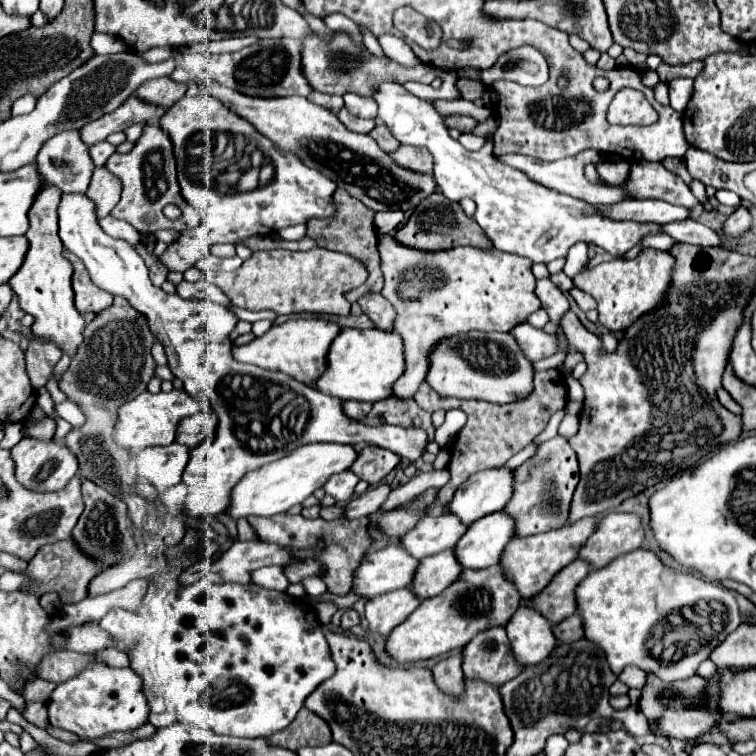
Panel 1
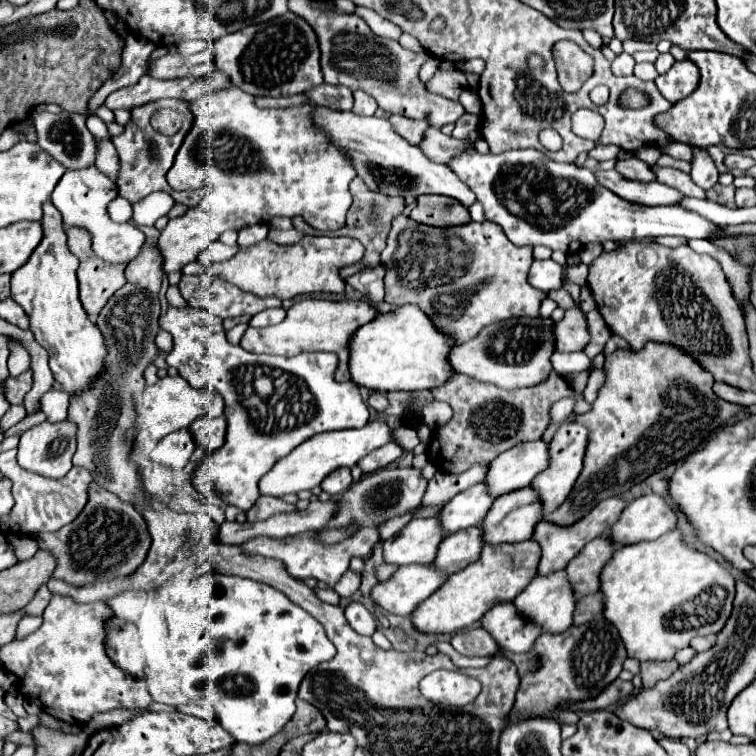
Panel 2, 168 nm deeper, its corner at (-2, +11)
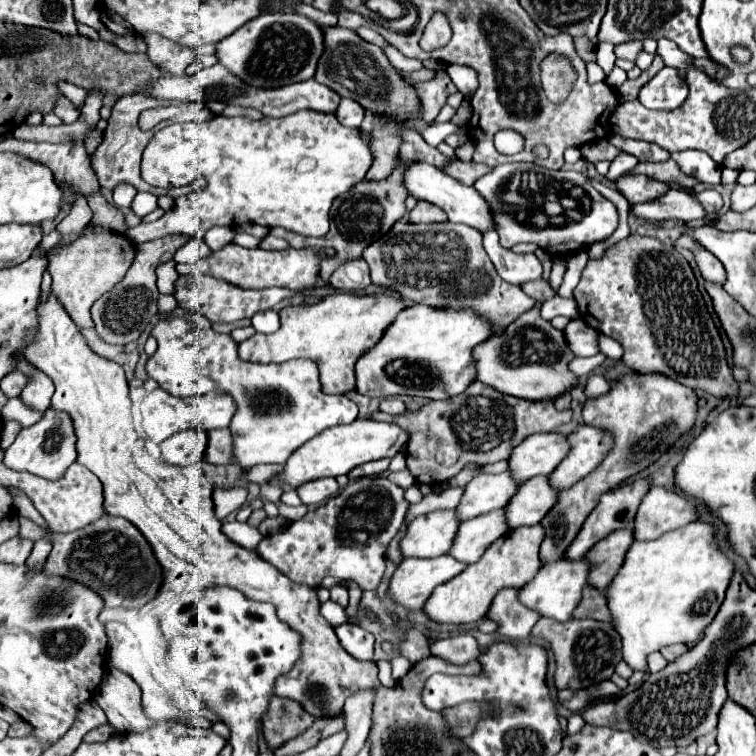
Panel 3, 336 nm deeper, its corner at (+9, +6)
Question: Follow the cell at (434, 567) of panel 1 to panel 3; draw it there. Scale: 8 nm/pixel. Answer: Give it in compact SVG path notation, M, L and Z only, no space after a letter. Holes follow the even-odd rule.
M505 509L491 511L481 517L473 517L469 521L463 521L459 527L459 533L453 541L451 555L465 563L475 563L481 559L485 549L503 537L507 533L507 517Z

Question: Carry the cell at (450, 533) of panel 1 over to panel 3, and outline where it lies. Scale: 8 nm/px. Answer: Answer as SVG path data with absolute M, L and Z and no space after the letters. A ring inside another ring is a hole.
M509 471L503 473L489 473L489 475L477 475L467 487L465 495L457 507L457 513L461 521L473 519L477 515L485 515L489 511L501 509L509 503L509 497L513 497L519 489L519 483L513 481Z

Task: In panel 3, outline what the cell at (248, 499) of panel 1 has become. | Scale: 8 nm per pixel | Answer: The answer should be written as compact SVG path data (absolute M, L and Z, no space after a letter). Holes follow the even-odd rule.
M357 419L349 425L337 425L337 429L327 429L325 433L319 433L317 437L313 437L313 441L307 441L305 445L301 445L301 449L297 449L297 453L293 453L293 457L289 457L289 461L285 463L283 473L275 477L275 481L271 483L273 485L289 483L295 489L305 481L313 481L319 477L347 475L357 465L377 461L377 459L393 459L397 453L405 449L409 439L411 439L411 433L399 427L397 423Z

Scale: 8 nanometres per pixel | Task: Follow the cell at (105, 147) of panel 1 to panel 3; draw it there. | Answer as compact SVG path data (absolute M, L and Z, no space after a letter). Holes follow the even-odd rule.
M63 95L57 98L53 112L61 118L65 124L75 122L80 116L78 109Z

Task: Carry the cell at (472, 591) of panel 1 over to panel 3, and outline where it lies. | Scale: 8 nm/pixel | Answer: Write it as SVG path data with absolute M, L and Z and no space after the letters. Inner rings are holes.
M541 525L509 531L505 537L497 539L477 563L469 565L463 573L453 577L449 585L441 585L441 589L437 589L437 593L433 593L429 599L429 605L425 605L425 613L437 623L473 623L483 619L489 611L489 605L493 603L493 597L501 589L523 587L537 575L541 567L539 545L543 539L545 529Z

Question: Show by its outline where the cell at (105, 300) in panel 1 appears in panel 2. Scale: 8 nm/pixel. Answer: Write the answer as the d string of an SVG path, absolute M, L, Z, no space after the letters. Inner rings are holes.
M68 228L68 248L80 258L78 284L80 300L90 316L98 316L110 296L126 284L124 268L112 268L94 256L90 248L90 236L82 228Z

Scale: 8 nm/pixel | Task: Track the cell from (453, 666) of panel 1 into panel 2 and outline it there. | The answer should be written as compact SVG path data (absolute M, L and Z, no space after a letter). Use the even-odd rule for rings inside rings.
M474 626L474 630L468 628L468 632L454 634L450 644L462 656L488 656L490 652L498 650L492 636L488 632L484 632L480 626Z

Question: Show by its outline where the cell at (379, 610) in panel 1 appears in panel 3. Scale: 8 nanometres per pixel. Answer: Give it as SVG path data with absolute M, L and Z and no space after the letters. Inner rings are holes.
M449 553L429 559L403 559L391 579L389 593L407 609L423 609L433 589L459 575L465 567L467 563L457 561Z

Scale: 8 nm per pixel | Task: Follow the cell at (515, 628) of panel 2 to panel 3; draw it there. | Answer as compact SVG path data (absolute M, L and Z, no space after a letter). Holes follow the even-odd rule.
M501 589L497 593L487 617L499 623L499 633L509 637L511 641L523 641L529 637L531 629L535 627L539 613L533 609L527 609L519 597L519 589Z

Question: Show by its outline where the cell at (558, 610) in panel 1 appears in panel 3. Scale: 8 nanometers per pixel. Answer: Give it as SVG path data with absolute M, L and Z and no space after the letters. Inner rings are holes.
M617 529L609 537L601 539L589 553L589 561L593 569L589 573L589 585L597 585L597 589L607 589L617 571L621 569L629 547L633 545L633 529Z

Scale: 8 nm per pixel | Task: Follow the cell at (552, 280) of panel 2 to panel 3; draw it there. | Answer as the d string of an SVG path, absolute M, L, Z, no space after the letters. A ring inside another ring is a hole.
M489 231L483 235L483 247L487 255L491 257L497 273L501 279L513 285L521 285L525 281L541 279L541 261L533 253L517 255L511 249L503 247L499 243L499 235L495 231Z

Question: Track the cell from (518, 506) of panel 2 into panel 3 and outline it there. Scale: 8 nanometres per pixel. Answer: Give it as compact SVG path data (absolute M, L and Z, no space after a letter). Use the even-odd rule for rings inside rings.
M531 477L519 487L517 495L505 507L509 529L537 525L557 503L557 499L559 493L551 487L549 477Z

